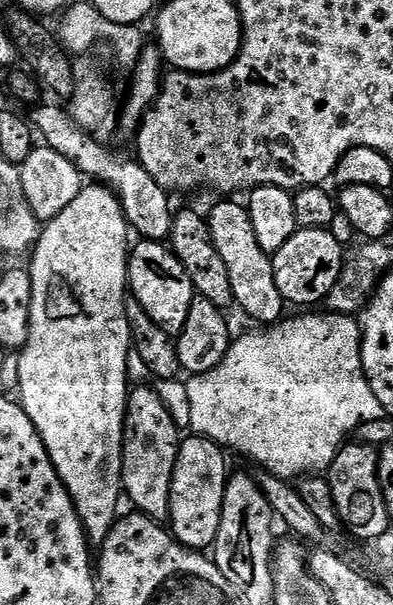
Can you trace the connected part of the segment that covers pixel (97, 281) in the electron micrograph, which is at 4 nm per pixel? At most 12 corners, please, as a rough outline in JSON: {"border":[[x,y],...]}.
{"border":[[86,185],[29,256],[17,398],[100,545],[132,350],[124,209]]}

